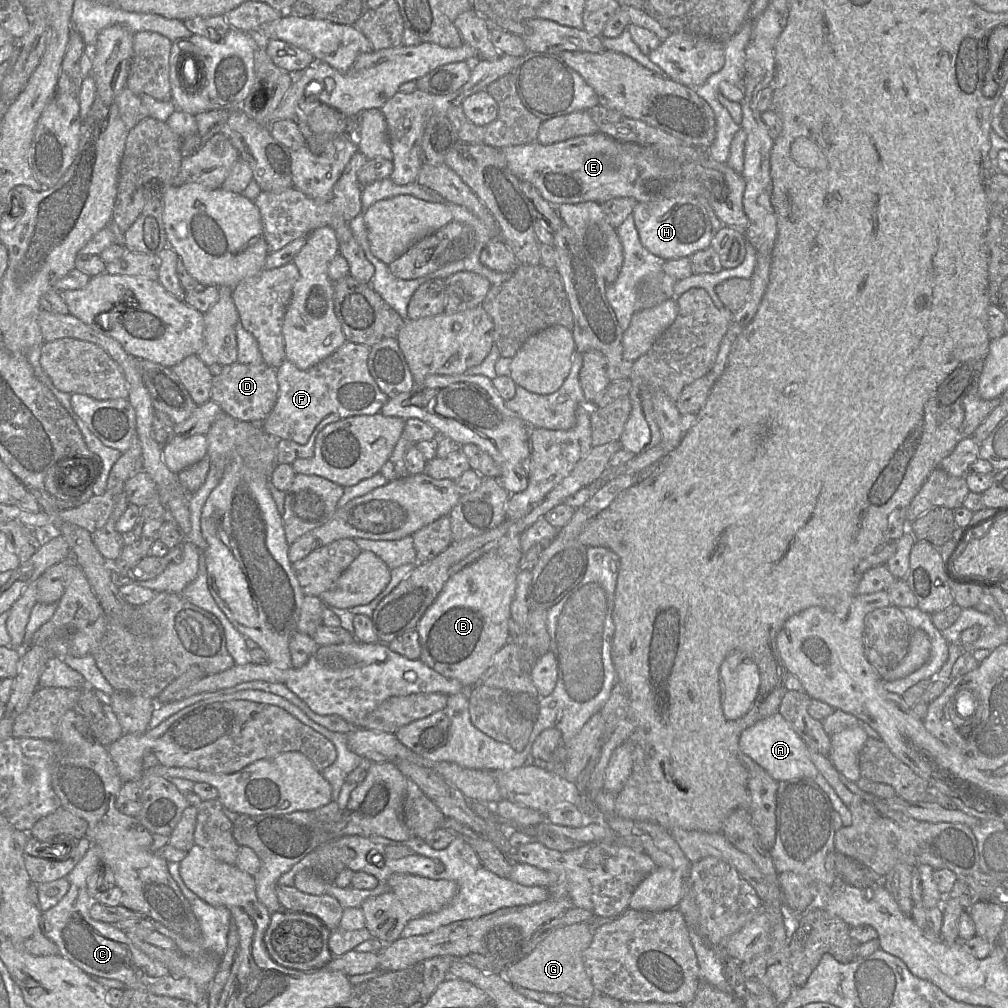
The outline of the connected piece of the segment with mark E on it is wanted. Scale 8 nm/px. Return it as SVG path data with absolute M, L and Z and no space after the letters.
M596 133L592 135L583 135L577 136L565 141L553 143L550 145L542 145L535 142L517 146L508 146L501 149L503 154L505 155L507 167L508 169L520 180L530 182L540 193L540 195L548 201L550 204L554 206L558 206L561 204L578 204L588 201L594 201L597 203L604 203L613 198L620 197L632 197L636 199L638 202L655 202L663 199L674 198L678 196L695 196L702 197L708 201L710 204L712 211L716 215L716 217L727 227L734 228L738 231L744 232L748 225L748 218L743 210L743 195L745 190L745 180L743 176L737 172L735 172L731 167L729 167L726 162L720 163L716 161L712 161L707 157L698 162L698 163L671 163L670 161L664 161L661 157L659 157L650 146L643 146L633 142L620 142L615 140L614 138L607 136L603 133Z

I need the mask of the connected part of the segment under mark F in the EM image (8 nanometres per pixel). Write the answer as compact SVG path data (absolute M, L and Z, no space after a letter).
M347 341L332 355L306 370L300 370L292 362L284 360L277 368L278 400L272 412L262 421L263 430L278 439L291 440L304 445L318 424L331 414L337 414L341 419L346 419L380 413L390 398L381 391L369 371L369 354L370 347Z

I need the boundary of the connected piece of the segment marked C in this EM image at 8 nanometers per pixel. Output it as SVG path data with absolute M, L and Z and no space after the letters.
M92 844L67 876L70 884L68 892L54 907L42 913L43 934L55 943L60 956L91 977L117 980L124 985L130 985L138 982L142 975L152 979L169 975L168 970L161 963L153 960L136 947L124 931L118 929L114 924L91 918L89 911L93 900L88 894L87 881L100 866L100 849Z

